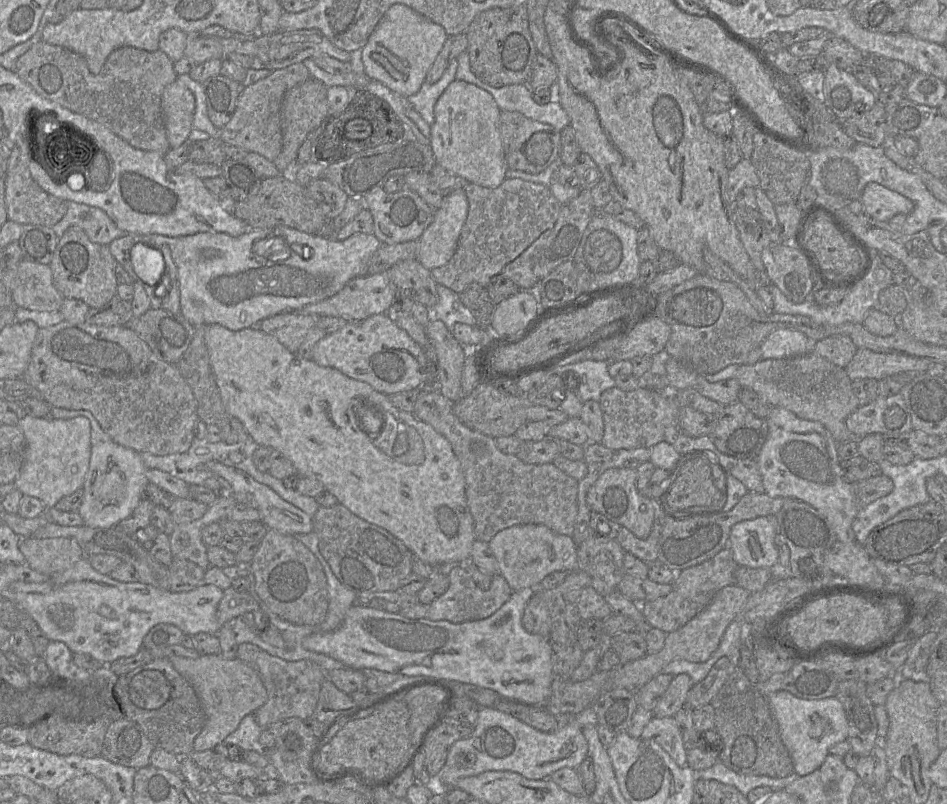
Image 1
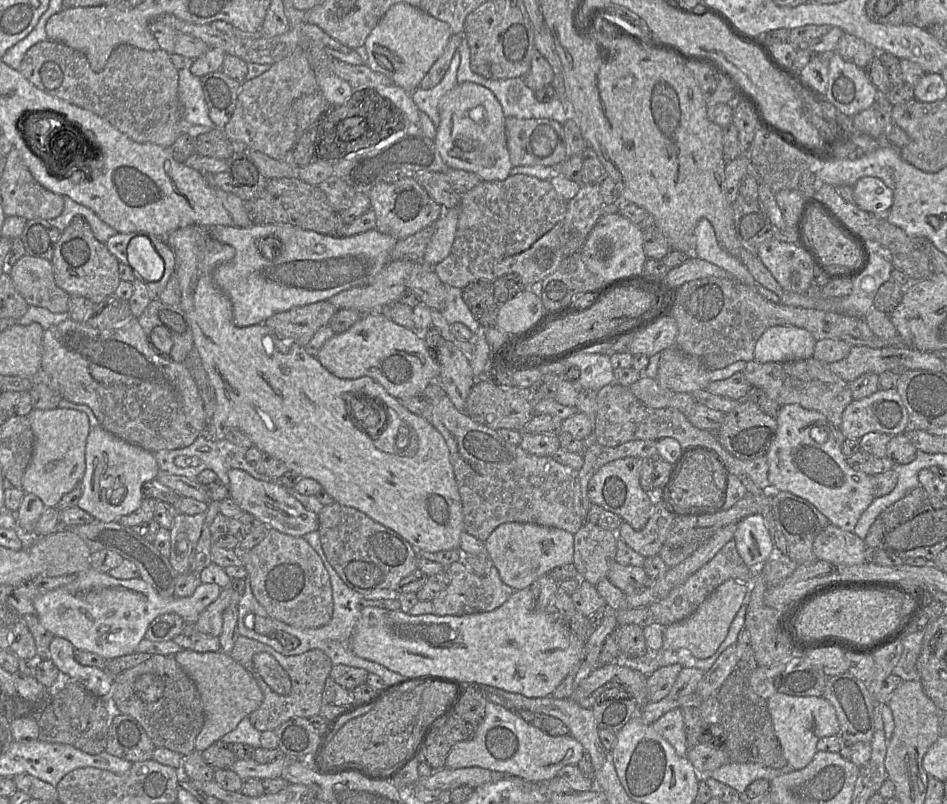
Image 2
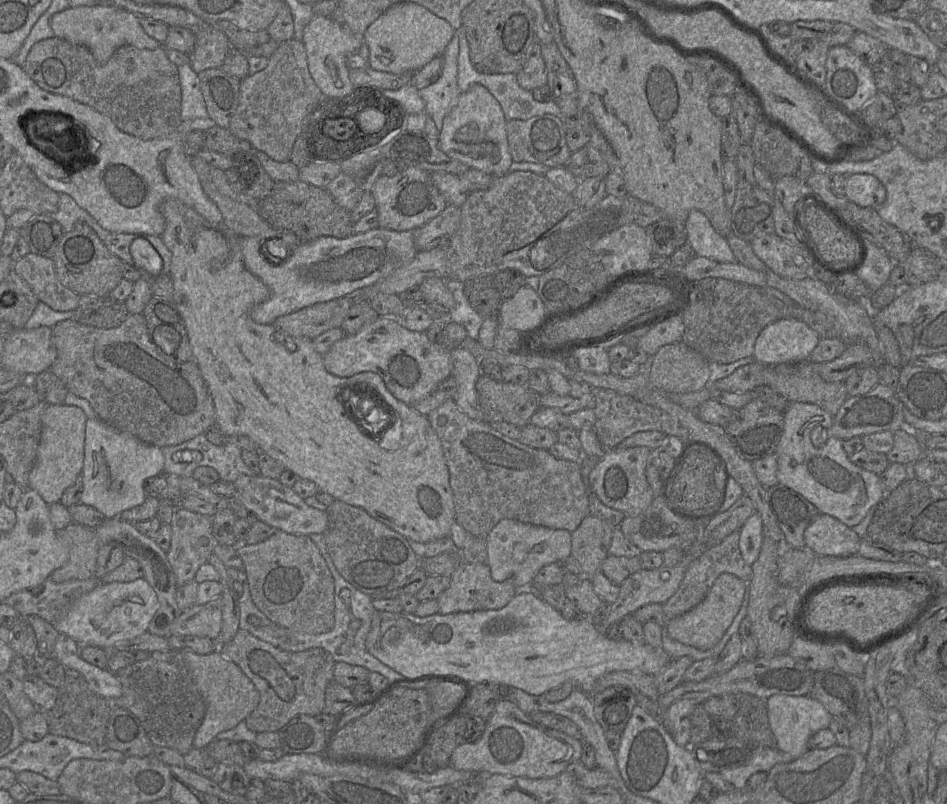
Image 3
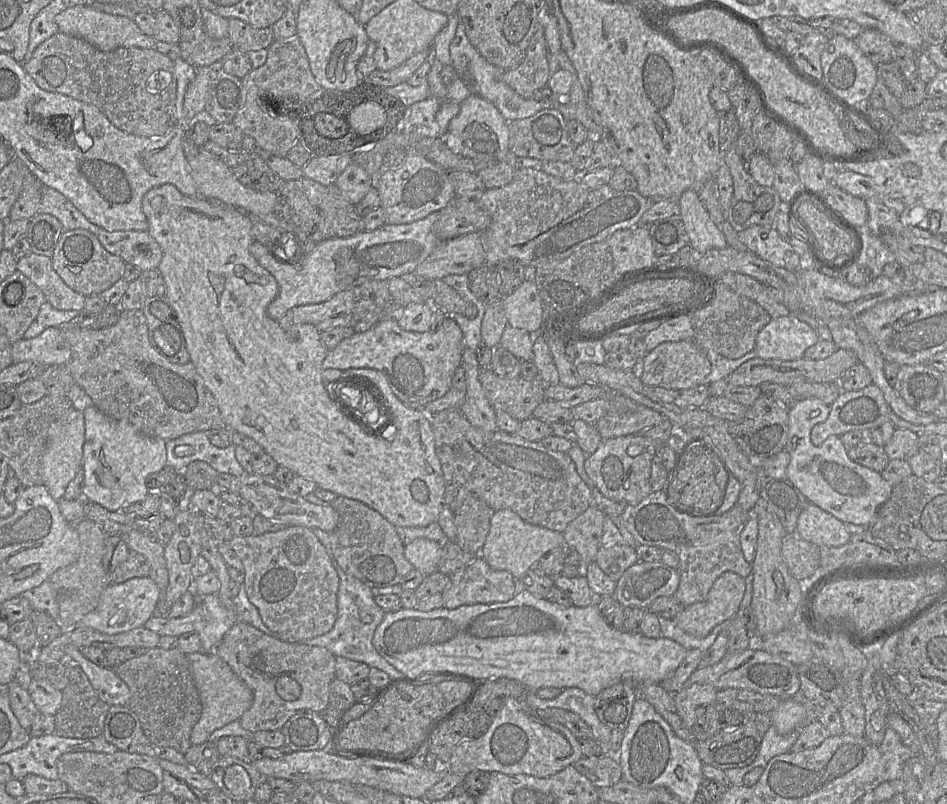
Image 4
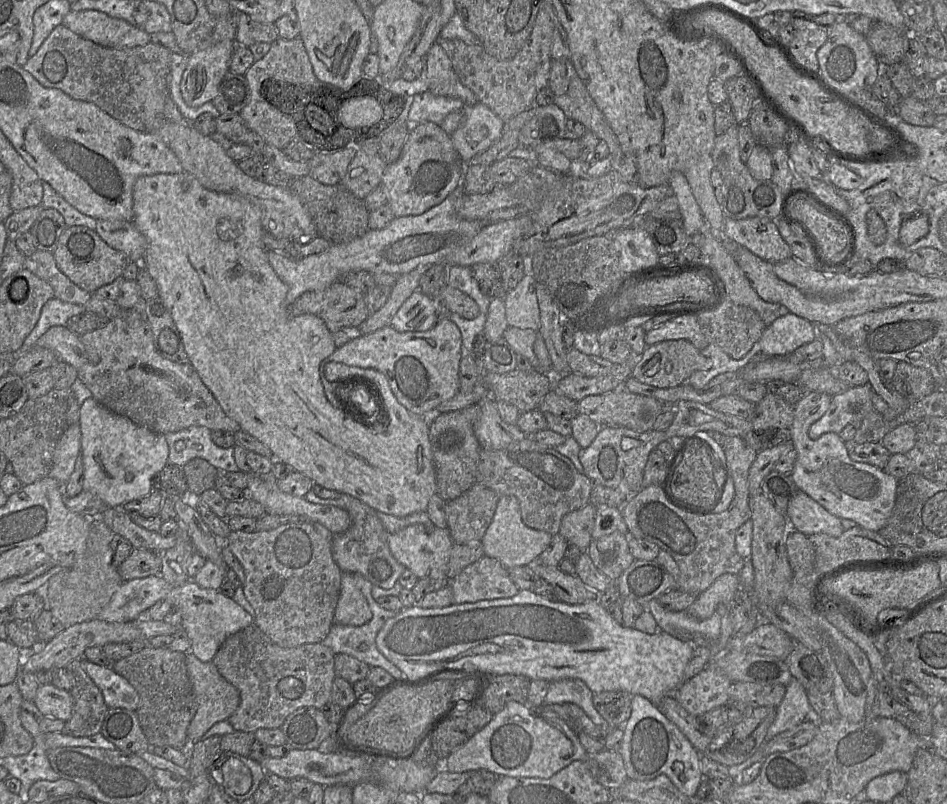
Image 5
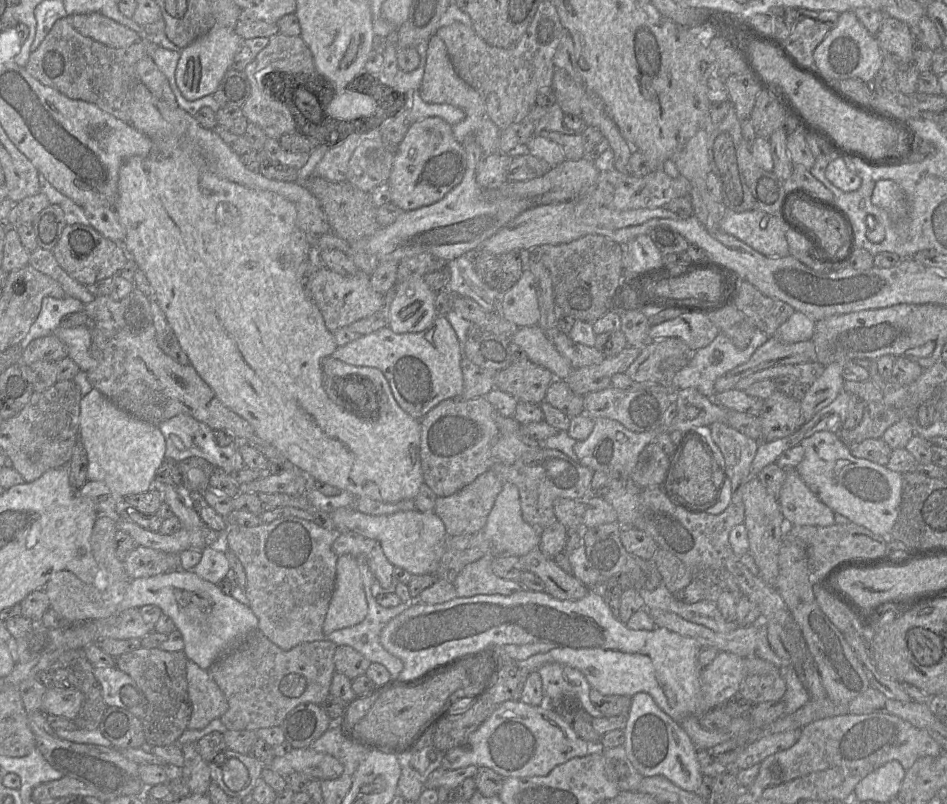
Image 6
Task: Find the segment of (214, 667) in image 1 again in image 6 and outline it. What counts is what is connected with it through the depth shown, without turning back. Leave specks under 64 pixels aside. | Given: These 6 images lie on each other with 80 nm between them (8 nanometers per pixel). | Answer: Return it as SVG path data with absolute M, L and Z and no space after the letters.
M187 660L187 683L192 704L189 729L201 730L228 710L228 701L208 670L191 660Z

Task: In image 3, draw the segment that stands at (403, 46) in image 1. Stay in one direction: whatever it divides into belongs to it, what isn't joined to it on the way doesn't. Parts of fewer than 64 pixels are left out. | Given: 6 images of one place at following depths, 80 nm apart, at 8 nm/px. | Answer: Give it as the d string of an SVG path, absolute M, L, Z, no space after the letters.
M410 1L396 3L365 31L364 43L369 49L369 65L374 70L393 74L417 72L435 57L442 56L454 32L449 22L424 6Z

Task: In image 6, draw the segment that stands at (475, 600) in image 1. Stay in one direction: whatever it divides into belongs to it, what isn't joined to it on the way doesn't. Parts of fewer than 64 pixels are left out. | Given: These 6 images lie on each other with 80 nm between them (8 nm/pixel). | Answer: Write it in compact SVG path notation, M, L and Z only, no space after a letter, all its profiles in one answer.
M486 555L468 564L457 575L453 582L457 597L510 596L524 589L520 583L500 578L494 574L491 567L493 556L495 555Z

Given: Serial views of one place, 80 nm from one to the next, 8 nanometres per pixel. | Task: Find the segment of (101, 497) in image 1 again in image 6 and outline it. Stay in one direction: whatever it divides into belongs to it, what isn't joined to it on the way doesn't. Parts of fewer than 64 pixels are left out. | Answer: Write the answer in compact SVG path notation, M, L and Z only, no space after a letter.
M95 388L81 399L79 441L84 445L88 457L87 480L104 482L120 499L152 489L155 473L165 459L166 443L158 426L119 408Z

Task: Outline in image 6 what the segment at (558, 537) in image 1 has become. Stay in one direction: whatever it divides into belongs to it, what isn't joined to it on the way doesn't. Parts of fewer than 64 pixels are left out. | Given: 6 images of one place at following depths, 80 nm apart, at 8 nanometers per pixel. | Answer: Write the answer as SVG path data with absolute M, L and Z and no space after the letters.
M504 483L482 529L492 543L494 552L520 558L539 546L541 530L522 518L517 486Z

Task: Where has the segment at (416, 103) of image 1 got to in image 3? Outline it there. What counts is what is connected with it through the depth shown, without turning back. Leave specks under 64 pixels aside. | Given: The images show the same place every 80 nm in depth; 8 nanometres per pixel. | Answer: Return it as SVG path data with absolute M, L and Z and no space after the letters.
M456 30L442 54L443 65L439 79L419 90L425 102L425 112L429 115L438 131L442 130L446 115L458 104L460 90L457 83L459 41Z

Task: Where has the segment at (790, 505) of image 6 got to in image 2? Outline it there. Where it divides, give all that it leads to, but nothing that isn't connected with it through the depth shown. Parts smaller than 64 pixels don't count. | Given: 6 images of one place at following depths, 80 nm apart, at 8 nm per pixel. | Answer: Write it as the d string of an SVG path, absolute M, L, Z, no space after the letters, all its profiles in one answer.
M830 523L815 538L813 553L819 560L844 565L866 562L865 542L854 532L848 532Z

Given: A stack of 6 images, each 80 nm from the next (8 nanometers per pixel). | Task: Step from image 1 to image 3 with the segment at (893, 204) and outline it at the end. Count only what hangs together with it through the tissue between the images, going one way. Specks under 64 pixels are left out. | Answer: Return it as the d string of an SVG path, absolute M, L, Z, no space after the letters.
M852 174L846 178L845 196L861 207L876 208L886 199L883 184L870 174Z

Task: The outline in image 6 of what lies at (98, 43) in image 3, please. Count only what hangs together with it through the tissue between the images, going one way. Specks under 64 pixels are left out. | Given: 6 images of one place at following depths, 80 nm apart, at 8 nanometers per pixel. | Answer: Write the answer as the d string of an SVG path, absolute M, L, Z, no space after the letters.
M100 13L69 15L68 21L83 36L111 48L125 48L141 40L134 30Z

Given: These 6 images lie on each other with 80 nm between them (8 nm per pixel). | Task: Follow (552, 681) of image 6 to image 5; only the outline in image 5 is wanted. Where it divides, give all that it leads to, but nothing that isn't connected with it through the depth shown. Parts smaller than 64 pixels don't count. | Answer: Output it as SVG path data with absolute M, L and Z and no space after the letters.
M565 679L560 681L554 681L549 683L548 692L544 698L544 704L563 704L571 703L579 706L585 714L591 719L591 721L602 729L615 729L610 728L609 724L603 719L603 717L597 712L593 705L594 693L588 688L588 686L579 679Z

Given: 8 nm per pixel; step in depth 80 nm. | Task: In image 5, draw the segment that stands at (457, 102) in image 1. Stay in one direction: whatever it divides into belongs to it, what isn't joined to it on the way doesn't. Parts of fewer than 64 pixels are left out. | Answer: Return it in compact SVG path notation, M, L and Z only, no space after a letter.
M477 102L465 106L464 120L451 139L462 161L468 165L476 154L486 151L500 139L503 127L504 122L489 107Z

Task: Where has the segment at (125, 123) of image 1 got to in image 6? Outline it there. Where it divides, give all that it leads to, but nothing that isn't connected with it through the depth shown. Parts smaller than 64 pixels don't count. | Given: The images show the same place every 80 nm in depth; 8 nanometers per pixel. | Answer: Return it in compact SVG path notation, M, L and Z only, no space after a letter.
M66 16L54 23L39 47L31 52L25 70L43 85L58 90L70 99L93 103L116 118L130 122L130 90L138 82L136 65L145 56L147 51L141 40L125 48L111 48L80 34L72 27Z

